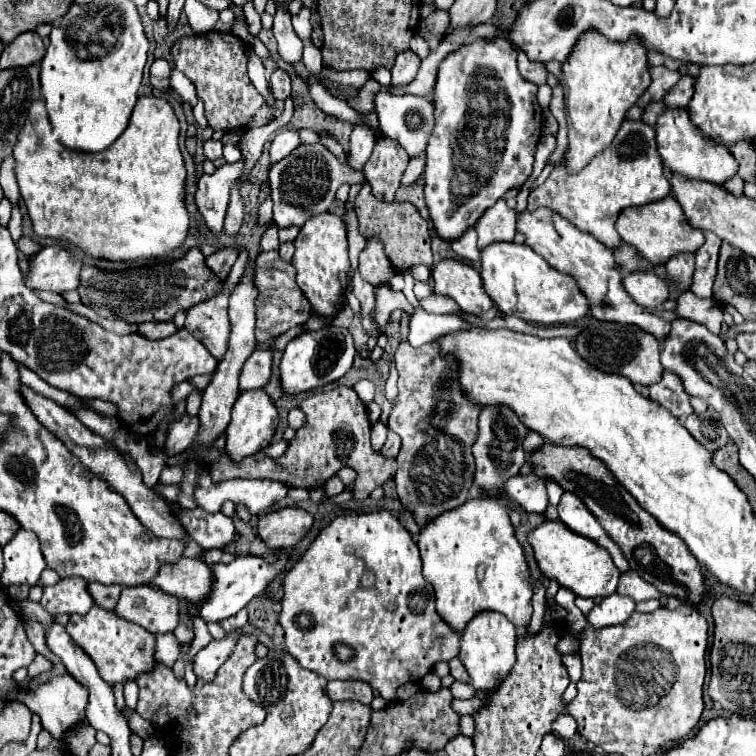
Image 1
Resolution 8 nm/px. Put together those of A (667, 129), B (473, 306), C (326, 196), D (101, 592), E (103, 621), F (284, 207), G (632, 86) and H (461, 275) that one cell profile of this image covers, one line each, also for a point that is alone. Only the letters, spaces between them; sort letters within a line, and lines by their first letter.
A
B H
C F
D
E
G

